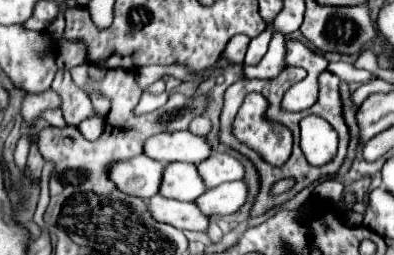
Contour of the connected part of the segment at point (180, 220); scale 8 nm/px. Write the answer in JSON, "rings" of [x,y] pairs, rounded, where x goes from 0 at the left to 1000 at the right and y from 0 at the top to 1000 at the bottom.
{"rings":[[[393,761],[378,784],[378,816],[393,863],[434,878],[454,902],[485,902],[520,918],[530,894],[530,847],[505,824],[505,808],[485,792],[454,792],[414,776],[409,761]]]}

